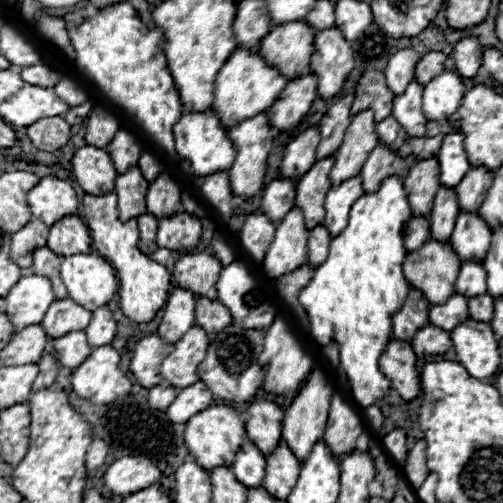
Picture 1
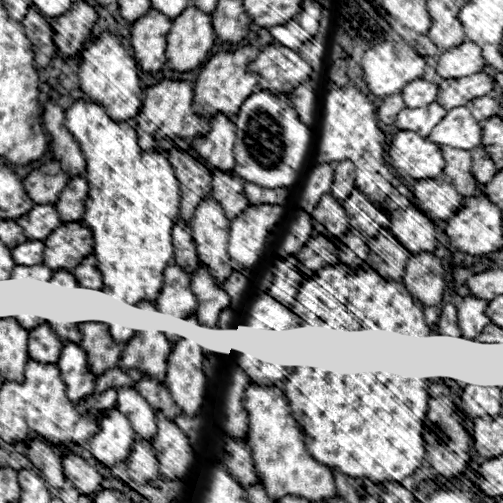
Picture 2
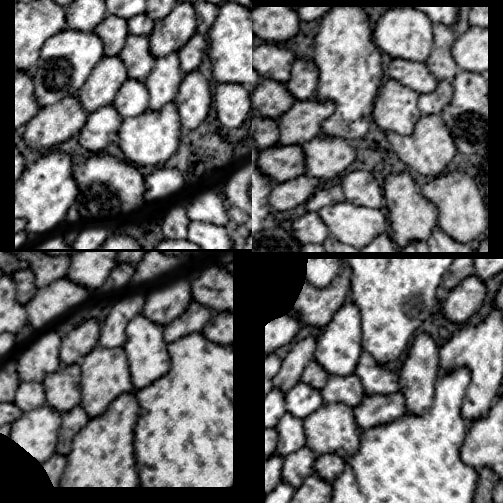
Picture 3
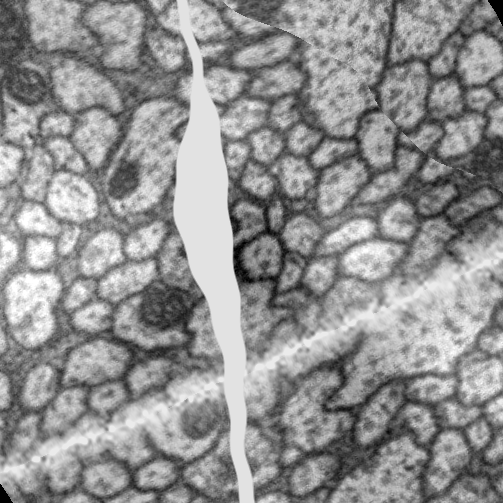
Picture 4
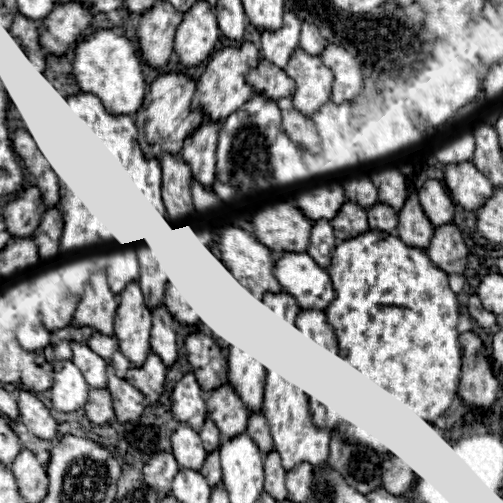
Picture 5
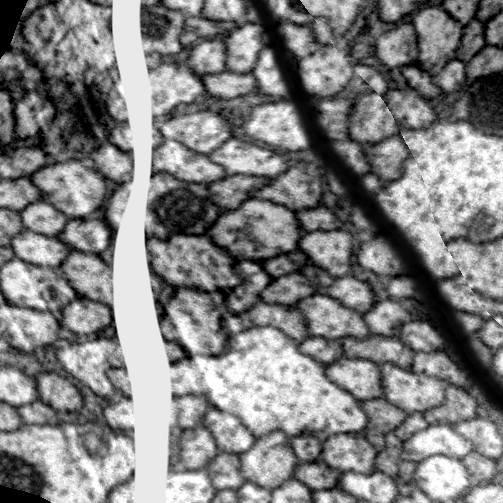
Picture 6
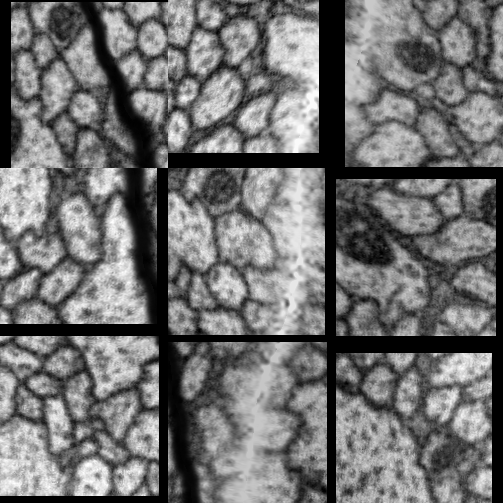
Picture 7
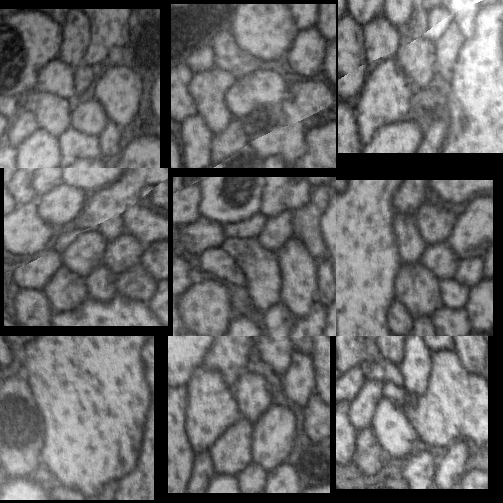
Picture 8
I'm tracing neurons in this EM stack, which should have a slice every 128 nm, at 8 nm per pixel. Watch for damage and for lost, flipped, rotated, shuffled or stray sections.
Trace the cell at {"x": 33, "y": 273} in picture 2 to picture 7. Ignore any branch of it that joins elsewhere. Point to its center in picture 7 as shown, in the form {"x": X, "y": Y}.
{"x": 22, "y": 362}

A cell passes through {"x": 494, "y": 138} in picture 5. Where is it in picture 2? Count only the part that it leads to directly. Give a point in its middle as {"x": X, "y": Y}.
{"x": 457, "y": 171}

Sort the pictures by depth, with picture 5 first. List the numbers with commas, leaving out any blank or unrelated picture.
5, 2, 8, 1, 6, 3, 4, 7

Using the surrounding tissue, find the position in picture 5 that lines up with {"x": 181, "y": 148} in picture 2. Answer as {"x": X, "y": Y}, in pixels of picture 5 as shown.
{"x": 169, "y": 176}

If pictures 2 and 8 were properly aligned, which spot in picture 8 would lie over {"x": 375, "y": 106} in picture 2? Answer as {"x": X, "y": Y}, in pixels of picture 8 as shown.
{"x": 118, "y": 138}

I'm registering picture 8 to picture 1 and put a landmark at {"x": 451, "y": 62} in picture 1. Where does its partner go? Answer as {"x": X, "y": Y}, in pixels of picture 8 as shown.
{"x": 393, "y": 482}

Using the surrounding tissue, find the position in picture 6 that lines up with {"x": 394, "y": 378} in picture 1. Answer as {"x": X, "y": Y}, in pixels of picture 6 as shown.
{"x": 114, "y": 406}

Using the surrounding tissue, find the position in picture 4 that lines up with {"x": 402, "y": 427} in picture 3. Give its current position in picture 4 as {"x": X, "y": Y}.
{"x": 397, "y": 381}

